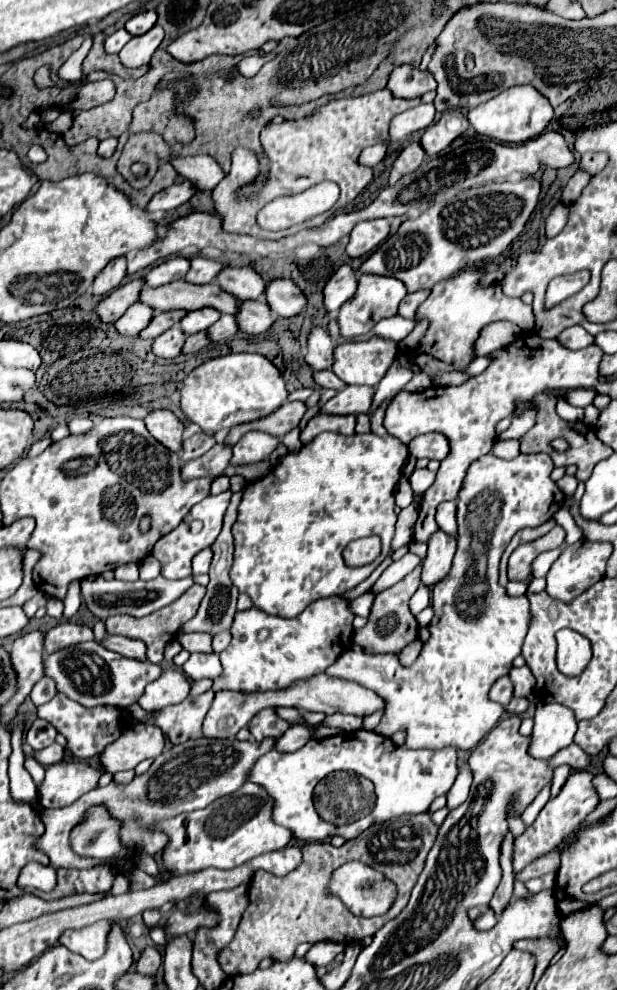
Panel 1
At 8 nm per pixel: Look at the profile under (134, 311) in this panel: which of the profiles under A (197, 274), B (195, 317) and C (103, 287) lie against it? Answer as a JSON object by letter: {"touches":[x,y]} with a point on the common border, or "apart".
{"A":"apart","B":"apart","C":"apart"}

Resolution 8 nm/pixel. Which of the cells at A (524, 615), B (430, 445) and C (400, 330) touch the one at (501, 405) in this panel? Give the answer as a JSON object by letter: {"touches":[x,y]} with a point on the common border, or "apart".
{"A":{"touches":[466,471]},"B":{"touches":[439,433]},"C":"apart"}

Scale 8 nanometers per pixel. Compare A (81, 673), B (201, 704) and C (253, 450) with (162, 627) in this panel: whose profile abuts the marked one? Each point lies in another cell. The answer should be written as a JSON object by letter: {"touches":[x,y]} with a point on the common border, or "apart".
{"A":{"touches":[152,663]},"B":"apart","C":"apart"}

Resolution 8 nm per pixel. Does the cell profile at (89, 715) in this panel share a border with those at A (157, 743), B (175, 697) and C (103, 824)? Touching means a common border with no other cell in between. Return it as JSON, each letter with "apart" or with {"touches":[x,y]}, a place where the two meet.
{"A":{"touches":[110,743]},"B":"apart","C":"apart"}

